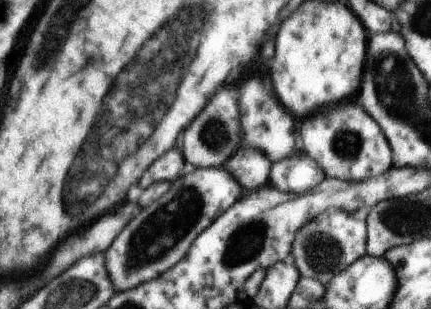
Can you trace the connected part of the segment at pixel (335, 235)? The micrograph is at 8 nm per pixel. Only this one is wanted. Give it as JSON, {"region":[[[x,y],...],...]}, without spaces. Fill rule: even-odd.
{"region":[[[328,209],[297,232],[291,254],[300,275],[321,282],[326,289],[335,275],[366,255],[367,240],[366,220],[357,220],[346,210]]]}

